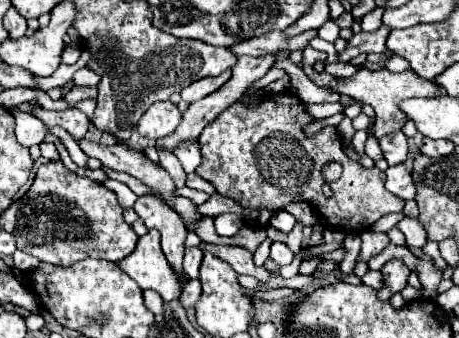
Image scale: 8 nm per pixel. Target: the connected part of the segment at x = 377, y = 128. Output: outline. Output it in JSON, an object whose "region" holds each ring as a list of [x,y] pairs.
{"region":[[[306,53],[304,59],[302,59],[302,69],[308,75],[308,79],[312,79],[320,87],[330,87],[332,91],[336,91],[340,95],[348,95],[348,97],[354,97],[354,99],[360,99],[360,101],[372,105],[372,109],[376,111],[376,123],[372,127],[372,135],[376,139],[382,139],[382,137],[386,137],[390,133],[402,131],[404,123],[408,121],[408,117],[404,115],[404,111],[400,109],[400,103],[404,99],[410,99],[410,97],[438,97],[438,95],[442,95],[442,89],[434,81],[420,79],[420,75],[416,75],[412,69],[406,69],[402,73],[392,73],[388,69],[378,69],[378,71],[360,69],[350,79],[336,79],[336,77],[328,75],[326,71],[322,71],[322,73],[314,71],[314,61],[316,59],[318,57],[314,53]]]}

